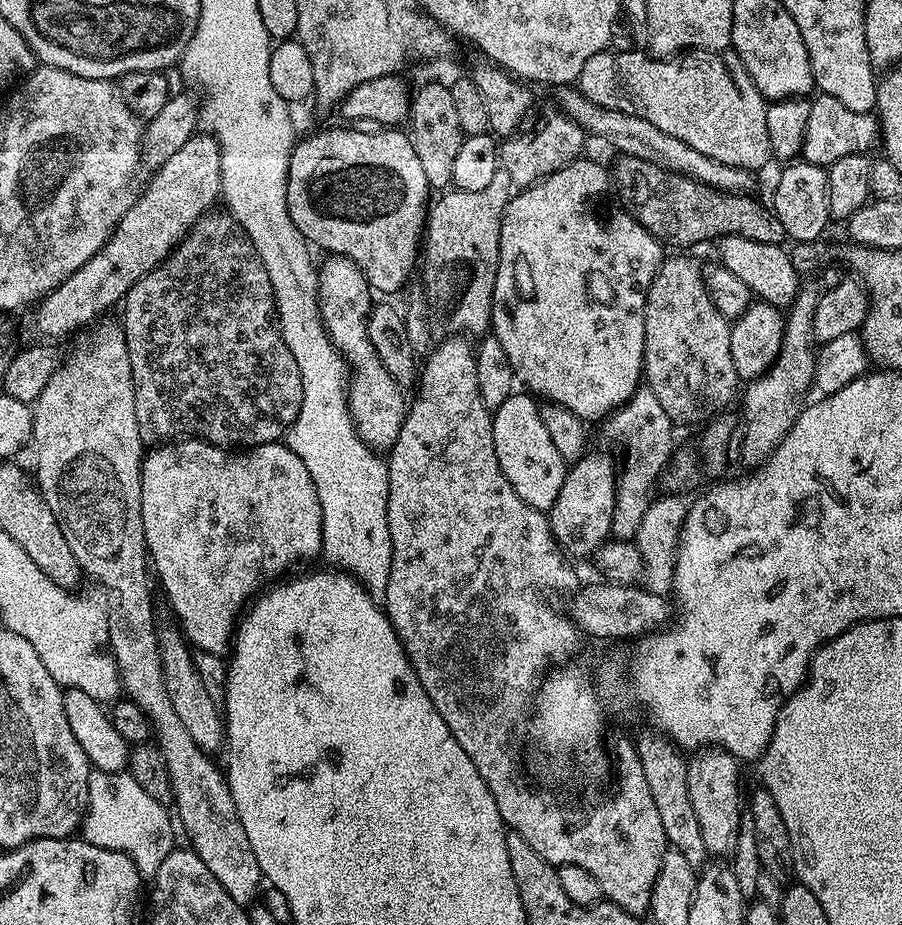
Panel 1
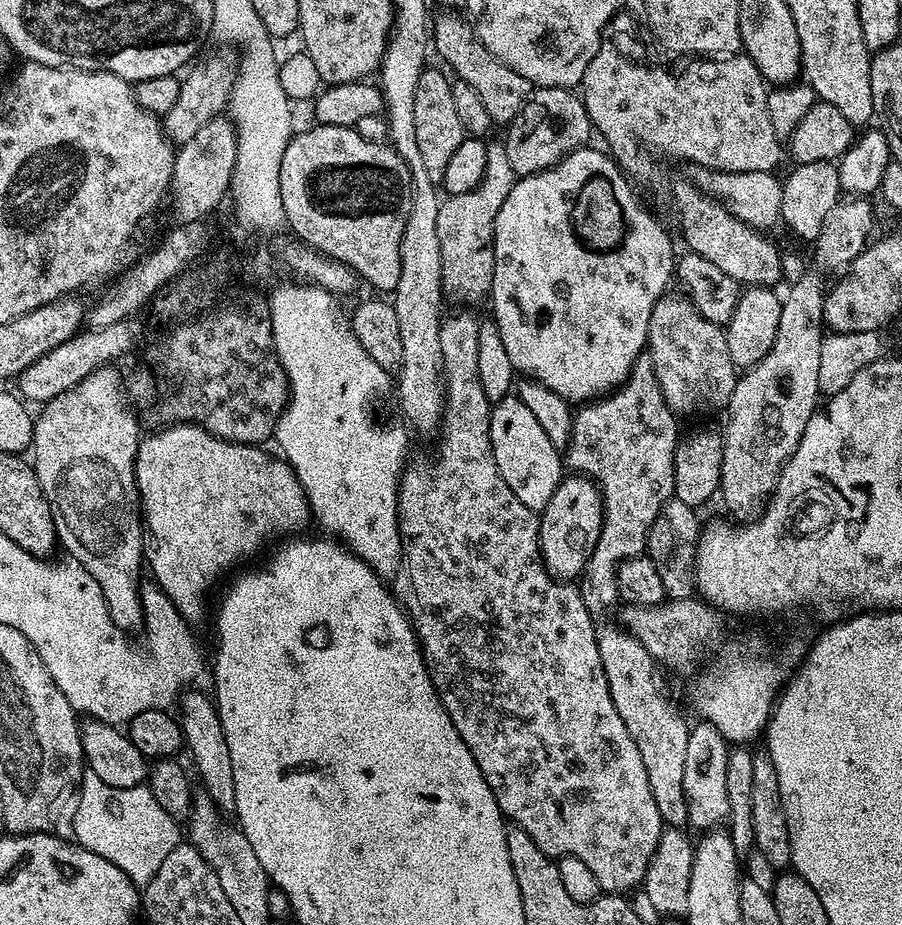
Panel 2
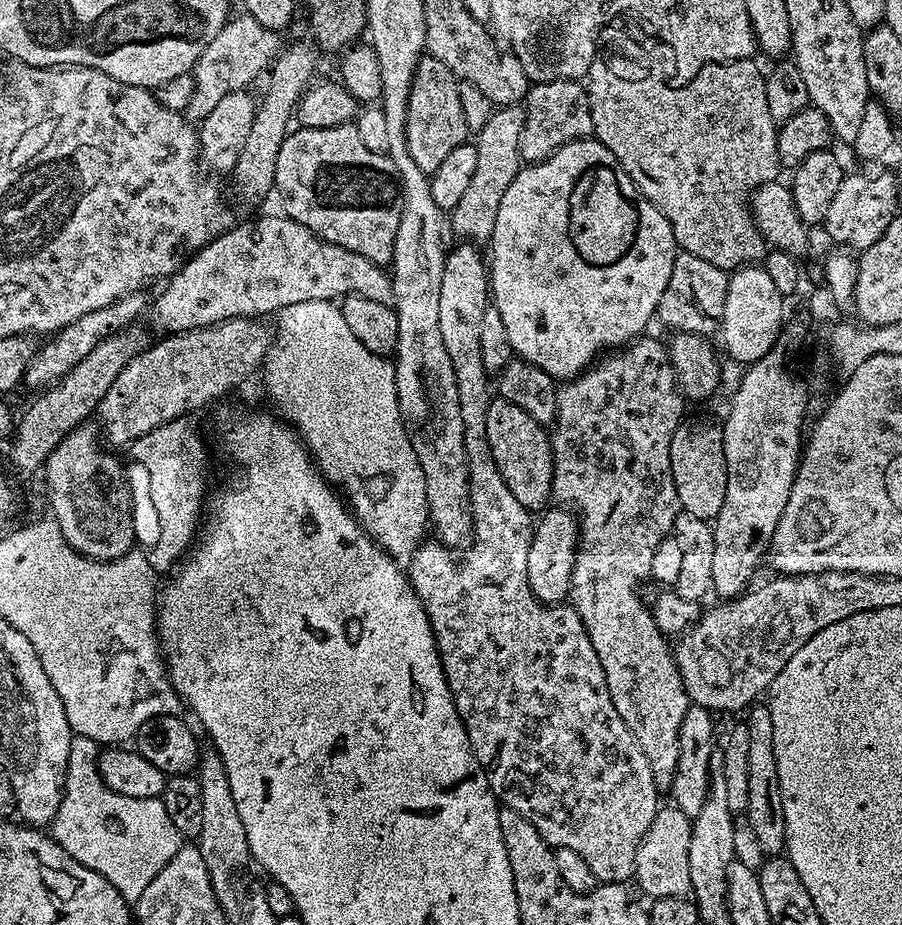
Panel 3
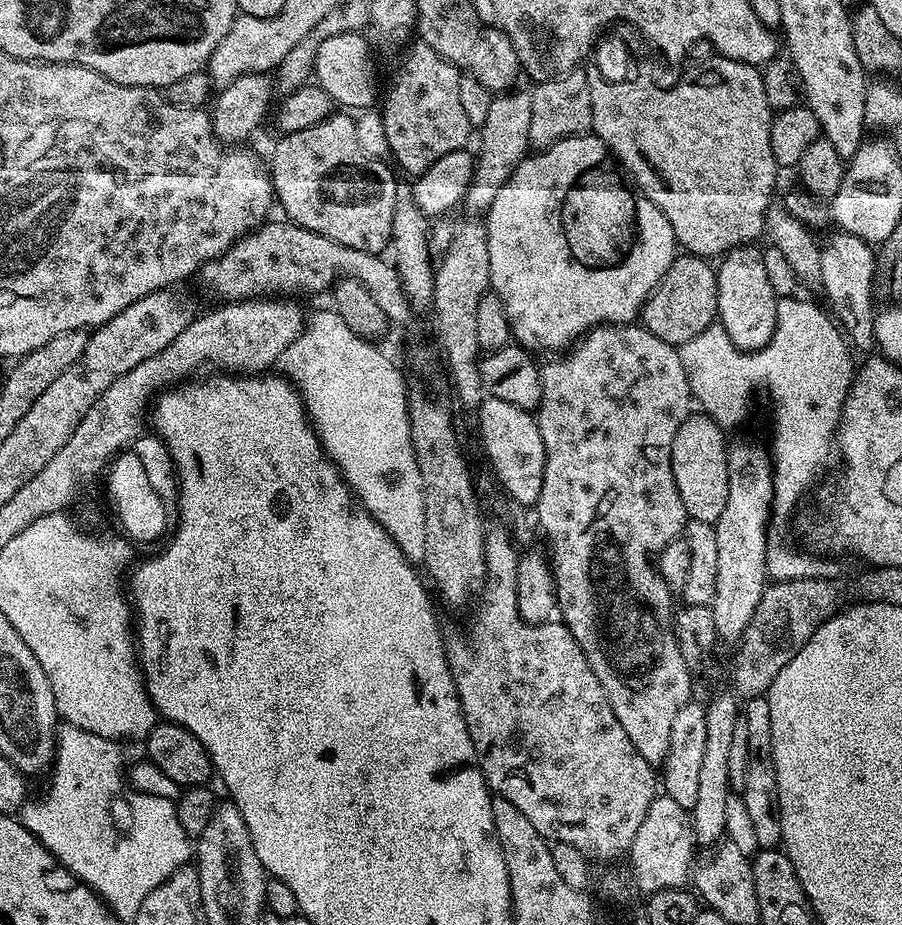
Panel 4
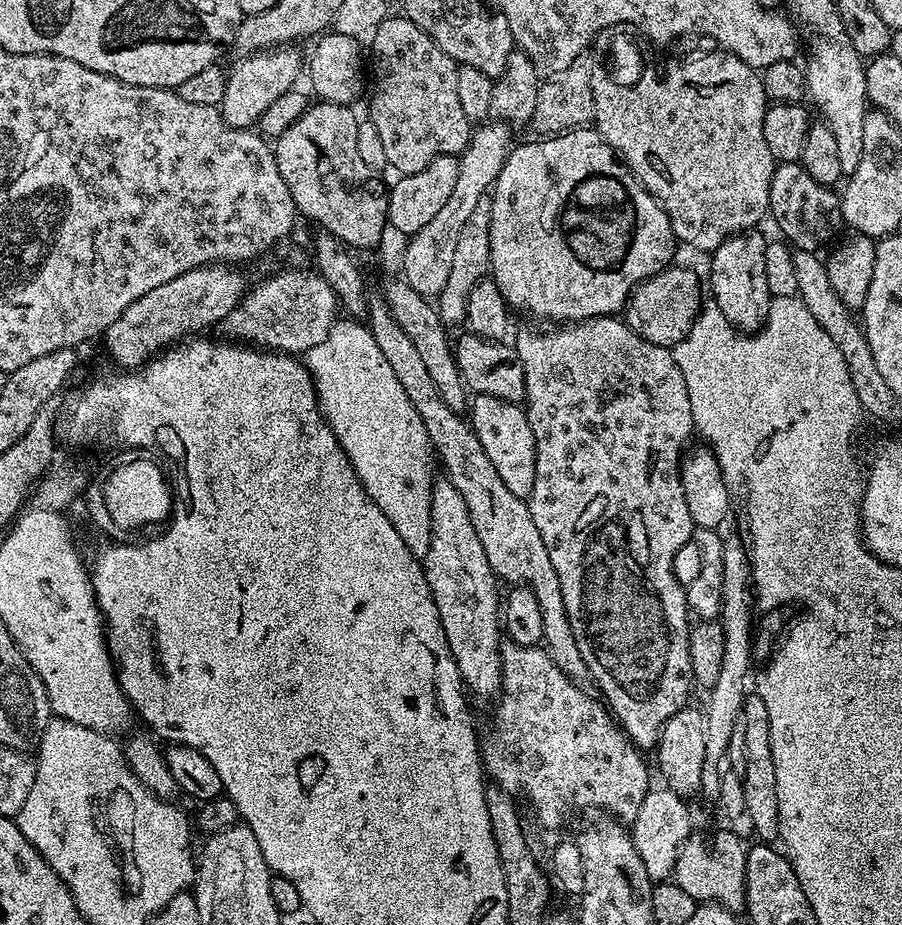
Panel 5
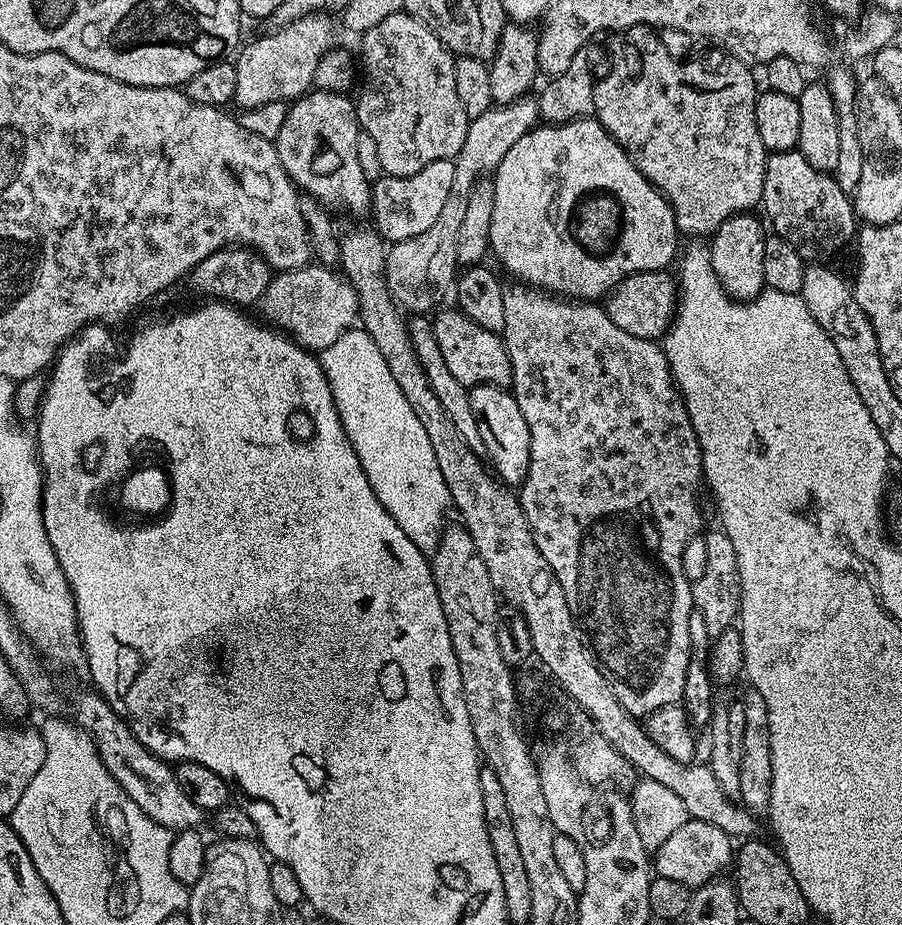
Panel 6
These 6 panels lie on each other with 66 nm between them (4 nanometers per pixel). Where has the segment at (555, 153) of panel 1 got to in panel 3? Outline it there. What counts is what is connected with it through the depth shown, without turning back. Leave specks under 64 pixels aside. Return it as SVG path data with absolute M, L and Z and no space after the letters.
M555 80L533 83L522 101L524 121L522 138L518 138L521 161L536 164L550 158L562 146L593 135L588 89L580 80Z

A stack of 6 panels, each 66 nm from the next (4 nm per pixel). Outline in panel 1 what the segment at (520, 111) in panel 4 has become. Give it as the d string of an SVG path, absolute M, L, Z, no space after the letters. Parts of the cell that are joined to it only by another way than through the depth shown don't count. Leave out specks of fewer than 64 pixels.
M501 171L494 174L494 179L483 190L448 190L437 204L435 201L431 205L426 221L424 252L428 258L424 266L424 292L428 295L426 308L437 333L471 334L480 338L491 329L502 218L513 195L510 174Z

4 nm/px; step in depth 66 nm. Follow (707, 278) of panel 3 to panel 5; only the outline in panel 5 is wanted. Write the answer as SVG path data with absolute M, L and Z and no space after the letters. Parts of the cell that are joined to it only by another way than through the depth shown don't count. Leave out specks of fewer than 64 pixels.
M666 267L657 276L641 282L633 290L622 313L624 323L630 330L634 330L634 334L646 338L646 342L654 342L658 346L671 349L682 342L682 338L686 338L686 334L694 326L700 316L702 301L705 299L703 296L706 296L701 273L699 276L692 268L676 267Z

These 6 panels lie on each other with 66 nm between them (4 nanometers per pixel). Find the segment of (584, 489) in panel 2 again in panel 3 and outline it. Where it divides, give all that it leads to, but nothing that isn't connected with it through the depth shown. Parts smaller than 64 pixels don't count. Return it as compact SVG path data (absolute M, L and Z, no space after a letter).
M549 507L543 513L545 516L541 520L539 517L535 521L534 535L526 558L528 585L541 604L558 604L569 599L572 586L572 571L574 570L574 562L578 551L577 517L571 511L568 513L564 509L567 507L552 507Z

